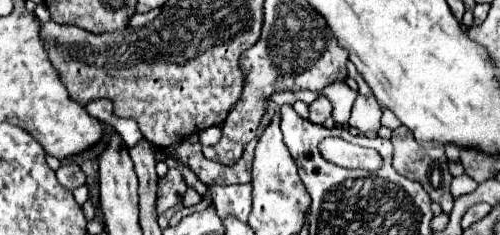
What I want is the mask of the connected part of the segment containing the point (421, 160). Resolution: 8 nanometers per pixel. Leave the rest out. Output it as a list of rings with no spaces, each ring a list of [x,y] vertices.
[[[399,127],[393,131],[393,137],[391,137],[391,143],[393,143],[393,169],[397,173],[401,173],[403,177],[411,179],[411,181],[417,181],[423,185],[423,189],[429,193],[431,201],[439,203],[443,213],[451,213],[453,209],[453,197],[449,193],[449,185],[451,185],[451,175],[449,175],[449,169],[447,169],[447,157],[445,157],[445,149],[441,145],[437,147],[423,147],[415,141],[413,133],[405,127]]]

